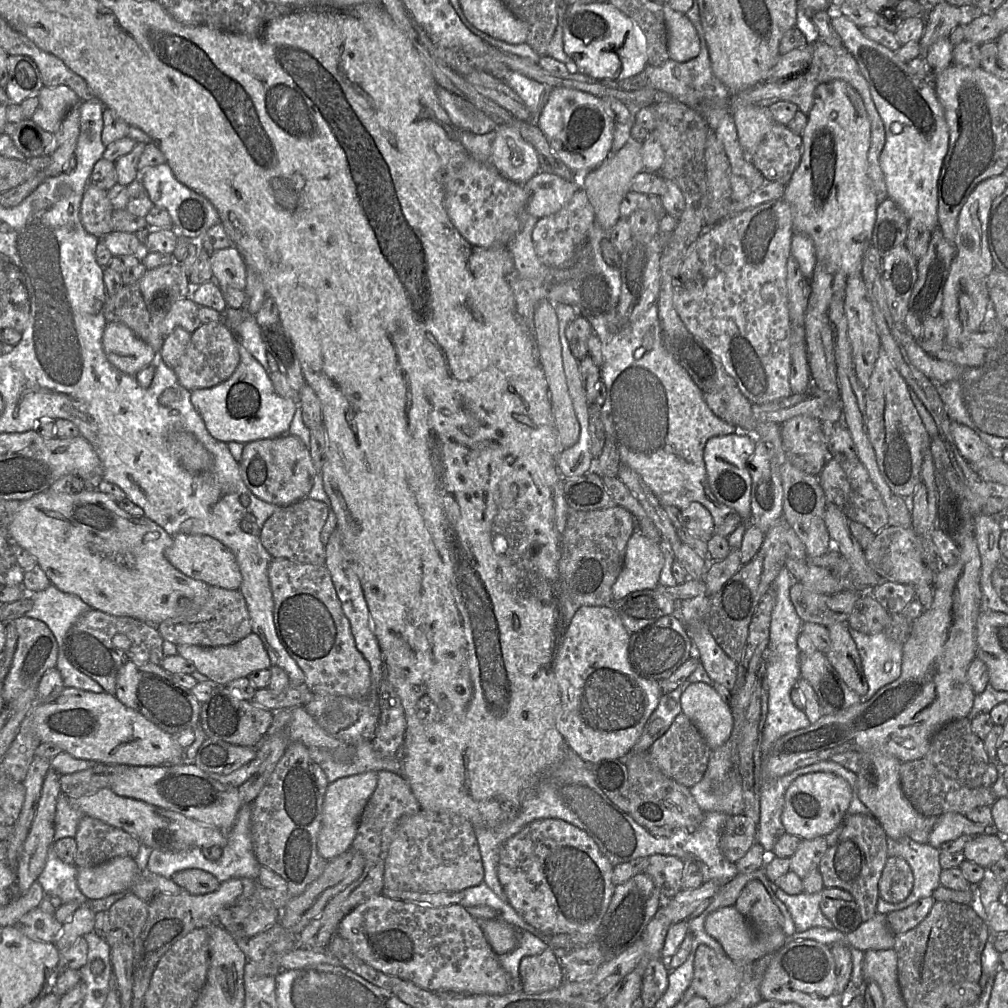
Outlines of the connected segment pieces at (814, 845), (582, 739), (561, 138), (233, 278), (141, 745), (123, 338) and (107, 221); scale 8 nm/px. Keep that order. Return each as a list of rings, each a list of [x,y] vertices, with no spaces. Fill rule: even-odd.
[[[825,837],[802,839],[796,852],[790,857],[790,870],[803,879],[810,871],[818,868],[828,848]]]
[[[611,605],[581,606],[566,627],[554,664],[554,674],[560,690],[558,730],[583,761],[595,764],[620,759],[635,745],[663,695],[659,681],[638,675],[628,658],[630,634]]]
[[[564,87],[550,91],[537,124],[558,160],[578,177],[598,167],[611,155],[614,125],[602,98]]]
[[[236,246],[217,250],[211,254],[213,280],[222,287],[244,290],[246,287],[247,265]]]
[[[64,688],[34,711],[34,728],[41,742],[59,746],[74,758],[98,764],[138,767],[181,764],[185,748],[141,713],[122,704],[115,695]]]
[[[120,322],[107,323],[102,345],[108,361],[123,373],[135,376],[140,370],[154,365],[158,353]]]
[[[89,183],[80,206],[80,219],[85,230],[99,239],[113,232],[113,212],[107,190]]]

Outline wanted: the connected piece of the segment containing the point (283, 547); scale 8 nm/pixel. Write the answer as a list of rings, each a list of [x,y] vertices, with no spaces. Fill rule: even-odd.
[[[305,498],[280,507],[264,523],[259,538],[272,558],[285,558],[302,564],[325,565],[325,546],[320,533],[328,517],[328,506],[318,500]]]

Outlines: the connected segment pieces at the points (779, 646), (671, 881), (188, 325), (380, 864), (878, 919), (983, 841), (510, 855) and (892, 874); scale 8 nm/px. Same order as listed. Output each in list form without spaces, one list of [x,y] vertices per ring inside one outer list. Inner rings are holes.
[[[785,567],[780,570],[773,582],[775,606],[772,611],[770,639],[764,652],[764,679],[768,683],[768,713],[762,730],[762,755],[765,755],[782,736],[811,725],[804,710],[798,709],[791,699],[791,691],[801,678],[797,640],[803,624],[790,598],[792,583],[791,574]]]
[[[654,854],[648,857],[643,872],[650,876],[663,900],[672,898],[682,889],[685,862],[675,856]]]
[[[185,298],[174,302],[161,324],[161,333],[164,339],[177,327],[193,333],[202,325],[198,318],[198,308],[192,299]]]
[[[380,770],[376,773],[378,779],[376,789],[360,816],[357,833],[351,845],[351,849],[359,852],[365,860],[363,872],[358,879],[335,895],[322,913],[303,929],[299,935],[298,947],[312,951],[326,950],[331,936],[337,931],[342,919],[360,903],[381,895],[384,887],[385,860],[397,828],[405,817],[420,811],[417,799],[401,774],[388,770]]]
[[[876,913],[870,920],[862,922],[853,932],[846,934],[850,946],[861,951],[886,950],[894,947],[895,935],[889,929],[885,914]]]
[[[982,834],[969,840],[962,853],[965,860],[988,869],[998,860],[1006,857],[1004,838],[999,834]]]
[[[541,819],[541,820],[536,820],[536,821],[533,821],[533,822],[531,822],[531,823],[530,823],[530,824],[528,824],[528,825],[526,825],[526,826],[525,826],[525,827],[524,827],[524,828],[523,828],[523,829],[522,829],[522,830],[521,830],[521,831],[520,831],[520,832],[518,832],[518,833],[517,833],[517,834],[515,834],[515,835],[514,835],[514,836],[512,836],[512,837],[511,837],[511,838],[509,838],[509,839],[508,839],[508,840],[507,840],[507,841],[506,841],[506,842],[505,842],[505,843],[504,843],[504,844],[503,844],[503,846],[502,846],[502,848],[501,848],[501,851],[500,851],[500,859],[499,859],[499,863],[498,863],[498,879],[499,879],[499,882],[500,882],[500,884],[501,884],[501,886],[502,886],[502,888],[503,888],[503,891],[504,891],[504,893],[505,893],[505,895],[506,895],[506,896],[507,896],[507,902],[509,902],[509,903],[510,903],[510,904],[511,904],[511,905],[512,905],[512,907],[513,907],[513,908],[514,908],[514,909],[515,909],[515,910],[516,910],[516,911],[517,911],[517,912],[518,912],[518,913],[519,913],[519,915],[520,915],[520,916],[521,916],[521,917],[522,917],[522,918],[523,918],[523,919],[524,919],[524,920],[525,920],[525,921],[526,921],[526,922],[527,922],[527,923],[528,923],[528,924],[529,924],[529,925],[531,925],[531,926],[532,926],[532,927],[534,927],[534,928],[535,928],[535,929],[537,929],[537,930],[538,930],[538,931],[540,931],[540,932],[541,932],[541,933],[543,933],[543,934],[545,934],[545,935],[552,935],[552,936],[554,936],[554,935],[558,935],[558,934],[566,934],[566,935],[568,935],[568,936],[569,936],[569,937],[570,937],[570,939],[571,939],[571,940],[572,940],[572,942],[573,942],[573,944],[574,944],[574,945],[575,945],[575,948],[573,948],[573,949],[570,949],[570,950],[567,950],[567,949],[563,949],[563,950],[564,950],[564,951],[566,951],[566,953],[567,953],[567,952],[569,952],[569,951],[571,951],[571,950],[574,950],[574,949],[576,949],[576,948],[582,948],[582,947],[586,947],[586,946],[588,946],[588,945],[590,945],[590,944],[591,944],[591,943],[592,943],[592,942],[593,942],[593,941],[594,941],[594,939],[595,939],[595,937],[596,937],[596,934],[597,934],[597,932],[598,932],[598,929],[599,929],[599,927],[600,927],[600,924],[601,924],[601,922],[602,922],[602,919],[603,919],[603,917],[604,917],[604,915],[605,915],[605,913],[606,913],[606,911],[607,911],[607,909],[608,909],[608,907],[609,907],[609,904],[610,904],[610,902],[611,902],[611,899],[612,899],[612,897],[613,897],[613,893],[614,893],[614,889],[615,889],[615,887],[616,887],[616,886],[615,886],[615,885],[614,885],[614,883],[613,883],[613,881],[612,881],[612,873],[613,873],[613,869],[614,869],[614,866],[613,866],[613,865],[612,865],[612,863],[611,863],[611,862],[610,862],[610,861],[609,861],[609,860],[608,860],[608,859],[607,859],[607,858],[606,858],[606,857],[605,857],[605,856],[604,856],[604,855],[603,855],[603,854],[602,854],[602,853],[601,853],[601,851],[600,851],[600,850],[599,850],[599,848],[598,848],[598,846],[597,846],[597,844],[596,844],[596,843],[595,843],[595,842],[594,842],[594,840],[593,840],[593,839],[592,839],[592,838],[591,838],[591,837],[590,837],[590,836],[589,836],[589,835],[588,835],[588,834],[587,834],[587,833],[586,833],[586,832],[584,832],[584,831],[583,831],[583,830],[581,830],[581,829],[579,829],[579,828],[577,828],[577,827],[576,827],[576,826],[573,826],[573,825],[572,825],[572,824],[569,824],[569,823],[567,823],[567,822],[565,822],[565,821],[563,821],[563,820],[559,820],[559,819]]]
[[[888,857],[879,880],[879,897],[888,903],[900,903],[910,895],[913,883],[913,873],[906,860]]]

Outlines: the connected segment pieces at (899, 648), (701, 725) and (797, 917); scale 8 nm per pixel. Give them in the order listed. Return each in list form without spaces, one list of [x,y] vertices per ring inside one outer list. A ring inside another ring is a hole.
[[[848,628],[859,653],[868,691],[862,700],[870,700],[884,686],[899,678],[902,670],[903,643],[886,632],[864,634]]]
[[[691,683],[682,693],[680,704],[711,750],[729,740],[734,725],[732,711],[711,685]]]
[[[773,885],[773,891],[787,907],[796,932],[803,932],[814,927],[834,928],[833,924],[820,909],[821,892],[812,894],[802,892],[796,895],[789,895],[775,885]]]

